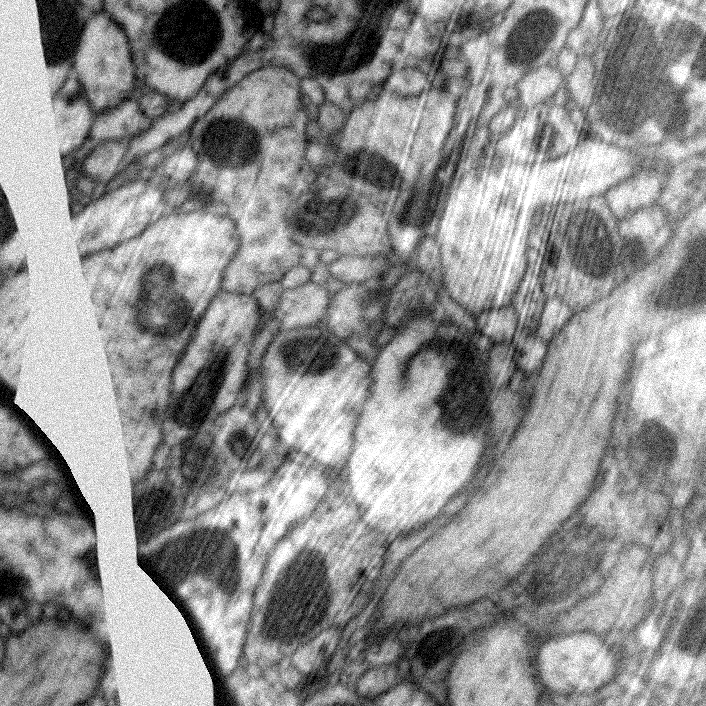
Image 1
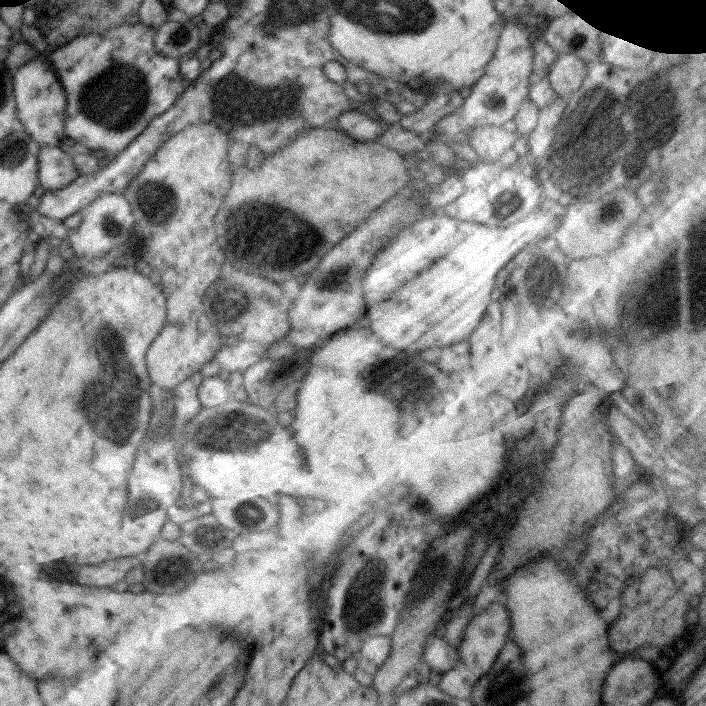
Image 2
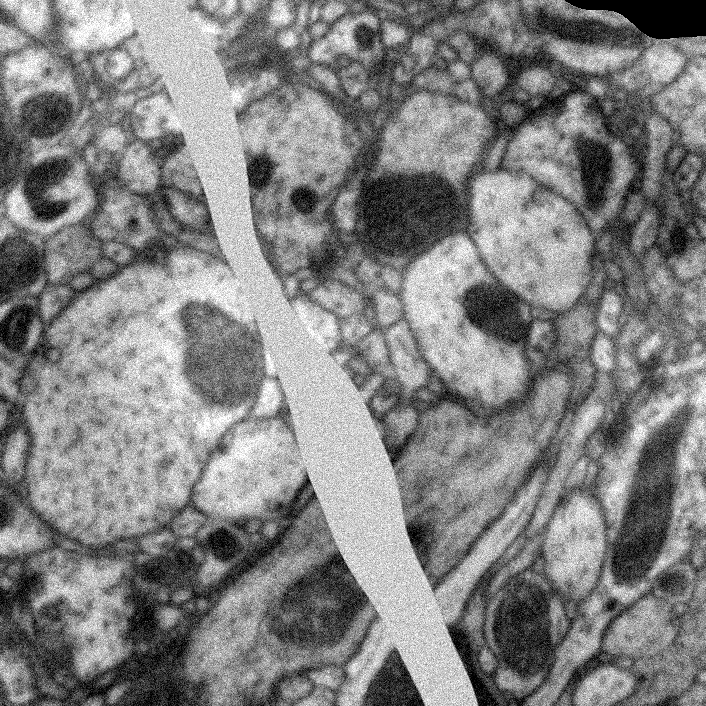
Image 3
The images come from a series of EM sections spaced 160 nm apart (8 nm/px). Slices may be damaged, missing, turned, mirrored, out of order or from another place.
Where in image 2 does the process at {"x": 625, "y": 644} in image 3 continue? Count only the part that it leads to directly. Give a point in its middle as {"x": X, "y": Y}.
{"x": 654, "y": 611}

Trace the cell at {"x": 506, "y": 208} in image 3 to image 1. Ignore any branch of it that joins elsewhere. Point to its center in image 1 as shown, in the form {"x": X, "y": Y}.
{"x": 485, "y": 241}

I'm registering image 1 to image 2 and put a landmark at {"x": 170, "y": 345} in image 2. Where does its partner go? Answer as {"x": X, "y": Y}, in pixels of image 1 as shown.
{"x": 239, "y": 263}

